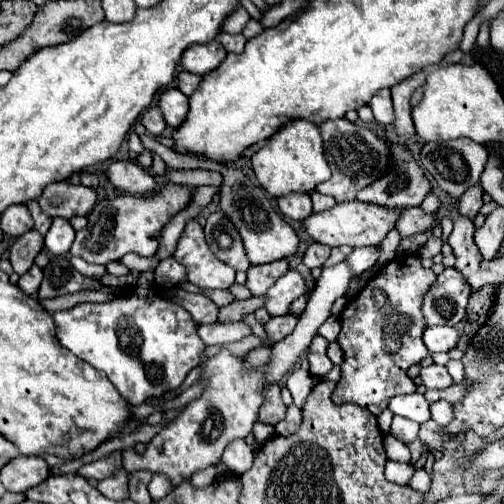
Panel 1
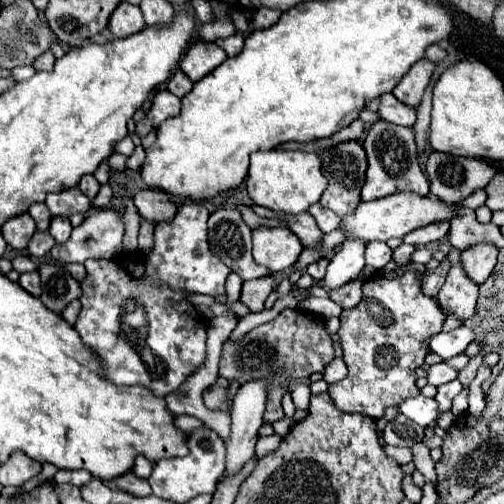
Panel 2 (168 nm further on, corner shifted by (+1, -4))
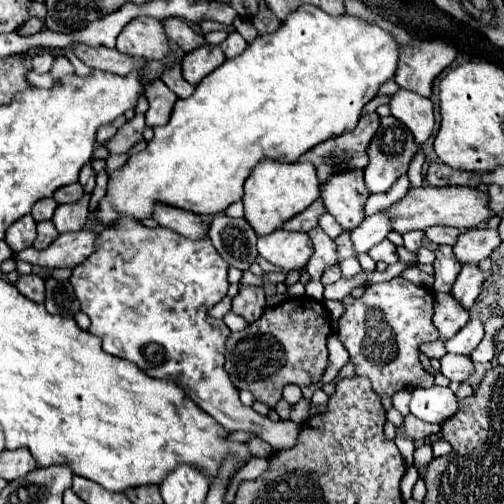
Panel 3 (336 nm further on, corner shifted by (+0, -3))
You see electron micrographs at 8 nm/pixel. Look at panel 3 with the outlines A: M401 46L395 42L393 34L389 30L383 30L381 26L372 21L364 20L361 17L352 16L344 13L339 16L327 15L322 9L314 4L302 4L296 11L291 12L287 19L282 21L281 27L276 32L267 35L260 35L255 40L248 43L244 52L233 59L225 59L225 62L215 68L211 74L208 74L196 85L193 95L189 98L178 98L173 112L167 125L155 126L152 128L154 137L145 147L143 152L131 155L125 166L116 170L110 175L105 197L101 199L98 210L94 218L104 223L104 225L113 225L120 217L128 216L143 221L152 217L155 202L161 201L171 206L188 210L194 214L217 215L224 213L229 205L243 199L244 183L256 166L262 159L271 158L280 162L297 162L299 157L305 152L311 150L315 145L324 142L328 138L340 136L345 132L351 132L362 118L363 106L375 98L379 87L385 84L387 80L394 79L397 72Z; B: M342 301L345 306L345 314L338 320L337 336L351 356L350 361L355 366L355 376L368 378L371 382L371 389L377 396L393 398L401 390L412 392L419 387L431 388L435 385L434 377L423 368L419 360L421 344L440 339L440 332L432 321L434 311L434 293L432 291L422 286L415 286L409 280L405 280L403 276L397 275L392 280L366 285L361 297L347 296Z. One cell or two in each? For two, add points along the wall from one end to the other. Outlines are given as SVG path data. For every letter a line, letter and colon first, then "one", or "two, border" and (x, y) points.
A: one
B: one

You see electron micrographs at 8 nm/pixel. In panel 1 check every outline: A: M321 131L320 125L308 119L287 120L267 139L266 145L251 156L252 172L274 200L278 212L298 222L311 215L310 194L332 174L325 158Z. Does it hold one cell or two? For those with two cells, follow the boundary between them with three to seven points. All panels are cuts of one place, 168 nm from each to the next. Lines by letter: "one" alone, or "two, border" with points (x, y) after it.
A: two, border (309, 194), (307, 192), (293, 191), (273, 199)

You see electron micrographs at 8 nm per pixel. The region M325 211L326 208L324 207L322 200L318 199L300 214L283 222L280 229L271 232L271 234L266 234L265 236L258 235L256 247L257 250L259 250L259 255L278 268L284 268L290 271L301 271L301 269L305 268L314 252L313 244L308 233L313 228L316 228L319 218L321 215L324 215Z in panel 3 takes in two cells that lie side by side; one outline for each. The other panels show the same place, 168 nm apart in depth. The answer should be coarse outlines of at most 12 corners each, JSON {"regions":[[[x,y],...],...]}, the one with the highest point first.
{"regions":[[[318,199],[280,229],[309,233],[326,208]],[[277,229],[258,235],[267,262],[304,269],[314,248],[308,233]]]}

